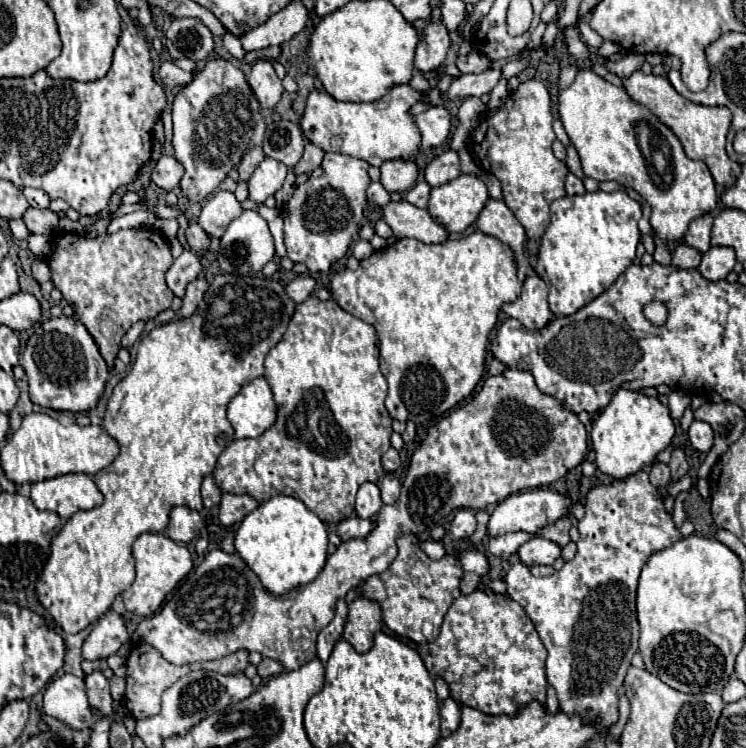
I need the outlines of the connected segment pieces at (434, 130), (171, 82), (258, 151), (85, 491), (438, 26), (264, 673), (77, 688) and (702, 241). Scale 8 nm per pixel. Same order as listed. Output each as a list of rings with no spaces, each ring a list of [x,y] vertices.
[[[434,106],[416,114],[414,124],[420,130],[424,148],[440,146],[450,134],[450,114],[444,106]]]
[[[162,62],[160,64],[160,70],[158,70],[158,82],[160,84],[178,88],[178,86],[186,86],[188,78],[192,78],[192,74],[180,70],[176,64],[172,64],[172,62]]]
[[[254,146],[254,148],[250,148],[250,150],[244,154],[244,158],[242,158],[240,166],[238,166],[240,180],[250,180],[252,172],[256,170],[256,166],[258,166],[264,158],[266,158],[266,154],[264,154],[262,146]]]
[[[62,474],[32,484],[32,502],[38,510],[50,510],[70,518],[80,510],[92,510],[104,502],[102,492],[88,474]]]
[[[430,22],[424,28],[424,38],[416,48],[416,60],[414,60],[416,70],[424,74],[438,70],[446,60],[448,48],[450,48],[450,38],[446,26],[442,22]]]
[[[264,658],[264,660],[258,664],[256,672],[258,672],[258,676],[260,676],[262,680],[266,680],[266,678],[270,678],[270,676],[282,674],[282,672],[284,672],[284,668],[282,668],[282,664],[280,664],[280,662],[270,660],[270,658]]]
[[[74,674],[56,676],[43,694],[43,712],[58,718],[72,730],[92,728],[94,716],[88,706],[84,678]]]
[[[710,214],[706,216],[700,216],[696,218],[690,228],[688,228],[688,234],[684,236],[684,242],[692,248],[696,248],[698,252],[706,252],[710,248],[710,230],[712,230],[712,222],[714,218]]]

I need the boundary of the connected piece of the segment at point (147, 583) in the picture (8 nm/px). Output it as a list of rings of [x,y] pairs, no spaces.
[[[146,532],[134,542],[134,558],[136,580],[122,592],[124,606],[128,612],[149,617],[160,608],[164,598],[178,586],[180,580],[192,570],[192,554],[186,546],[170,540],[162,532]]]

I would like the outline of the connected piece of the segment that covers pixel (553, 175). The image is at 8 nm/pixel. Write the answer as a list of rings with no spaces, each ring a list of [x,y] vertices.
[[[534,78],[524,80],[494,114],[482,120],[470,138],[472,154],[486,172],[492,172],[502,182],[504,202],[526,228],[528,240],[538,240],[544,234],[550,218],[550,204],[566,196],[566,170],[562,174],[562,160],[552,152],[554,138],[552,100],[546,84]]]

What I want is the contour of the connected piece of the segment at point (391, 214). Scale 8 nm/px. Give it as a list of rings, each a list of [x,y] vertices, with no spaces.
[[[406,200],[390,202],[382,208],[384,222],[392,228],[394,238],[416,238],[424,244],[446,240],[446,228],[430,218],[430,214]]]

